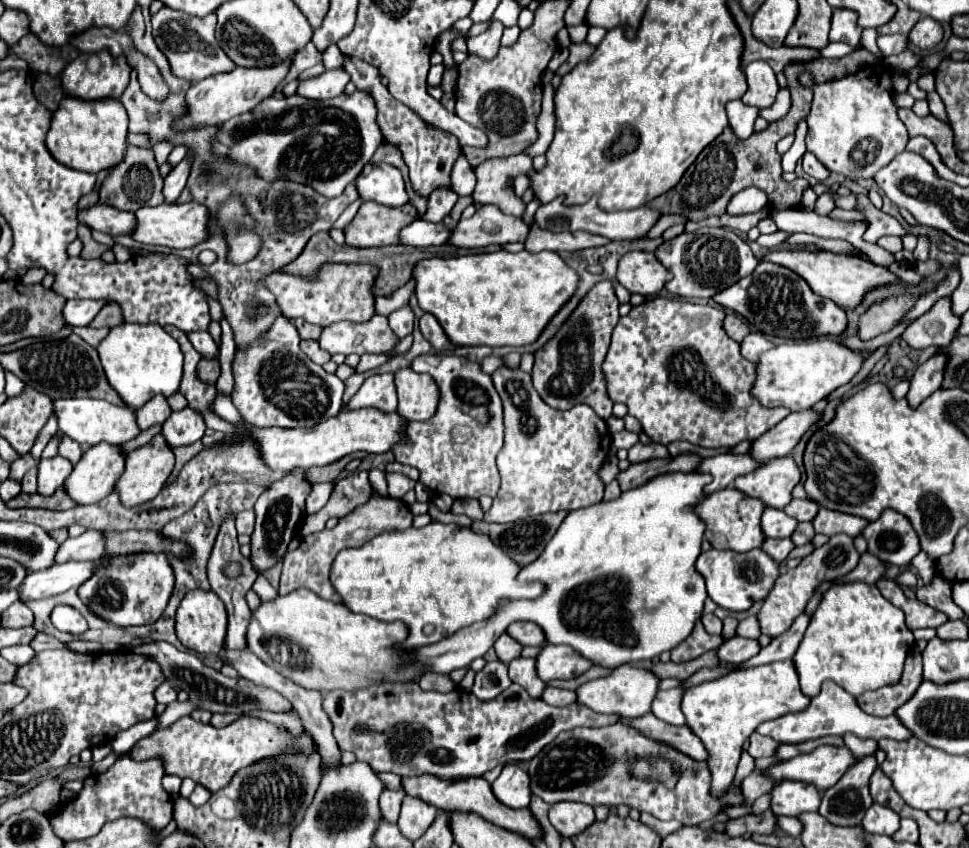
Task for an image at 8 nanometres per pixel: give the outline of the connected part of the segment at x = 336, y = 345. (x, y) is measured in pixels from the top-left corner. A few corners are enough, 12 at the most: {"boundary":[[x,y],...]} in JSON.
{"boundary":[[388,319],[324,327],[330,355],[386,353],[398,341]]}

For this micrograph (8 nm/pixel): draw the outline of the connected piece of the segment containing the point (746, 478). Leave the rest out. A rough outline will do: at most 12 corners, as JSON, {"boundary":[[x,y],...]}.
{"boundary":[[790,455],[770,459],[732,485],[784,509],[800,481]]}

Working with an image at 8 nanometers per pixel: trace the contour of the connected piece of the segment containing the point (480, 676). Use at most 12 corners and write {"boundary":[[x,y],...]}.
{"boundary":[[500,661],[486,663],[476,673],[472,693],[488,701],[512,681]]}

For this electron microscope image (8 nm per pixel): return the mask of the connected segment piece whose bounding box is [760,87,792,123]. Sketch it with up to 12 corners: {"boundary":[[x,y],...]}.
{"boundary":[[778,91],[774,105],[760,111],[768,123],[780,121],[792,107],[790,91]]}

